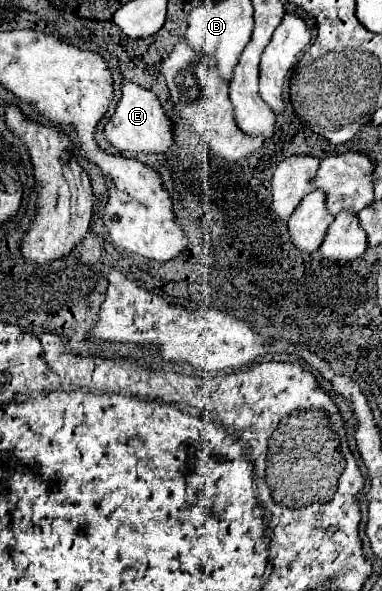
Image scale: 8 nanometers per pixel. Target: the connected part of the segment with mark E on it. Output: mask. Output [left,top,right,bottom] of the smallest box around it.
[104,85,172,153]

